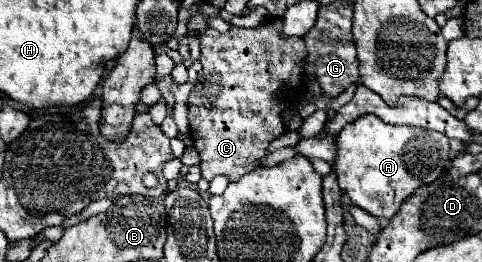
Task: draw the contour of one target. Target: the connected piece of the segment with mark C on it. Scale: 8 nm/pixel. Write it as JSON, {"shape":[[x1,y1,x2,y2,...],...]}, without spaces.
{"shape":[[271,18,269,22,257,28,231,28,229,32,221,34,213,28,199,32,201,42,201,64,203,70,197,78,193,92,189,94,189,130,193,144,201,156,201,176,205,180,213,180,217,174,229,176,229,180,239,180,243,174,251,172,259,158,267,154,267,144,285,134,285,126,281,122,281,112,285,110,283,100,277,96,281,88,299,88,303,68,297,66,305,60,307,50,305,42,295,36,283,34,281,18]]}

